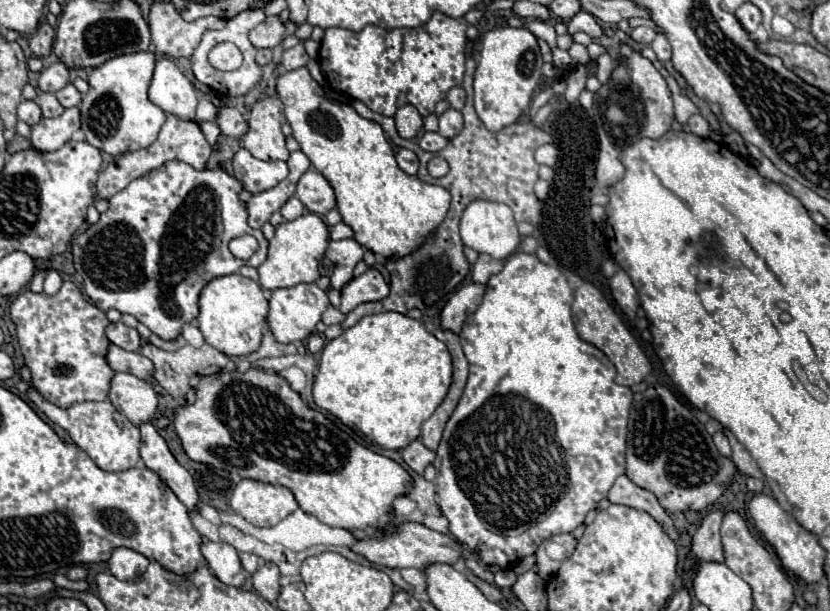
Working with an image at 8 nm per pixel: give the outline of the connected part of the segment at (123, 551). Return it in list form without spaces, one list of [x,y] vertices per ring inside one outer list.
[[[118,547],[108,561],[108,569],[116,579],[134,579],[142,575],[146,567],[148,567],[148,559],[128,547]]]

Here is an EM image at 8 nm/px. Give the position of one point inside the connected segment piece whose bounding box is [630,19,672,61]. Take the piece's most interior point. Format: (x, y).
(661, 47)

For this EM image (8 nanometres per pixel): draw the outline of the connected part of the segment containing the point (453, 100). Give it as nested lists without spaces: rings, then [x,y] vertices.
[[[452,87],[450,91],[448,91],[448,103],[450,103],[450,107],[452,109],[456,109],[456,111],[460,111],[462,107],[464,107],[464,99],[466,99],[466,93],[464,93],[464,89],[462,87]]]

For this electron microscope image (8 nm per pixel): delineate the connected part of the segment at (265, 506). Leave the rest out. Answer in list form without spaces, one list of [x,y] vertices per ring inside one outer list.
[[[242,479],[234,487],[230,505],[256,527],[272,527],[298,509],[290,489],[256,479]]]

